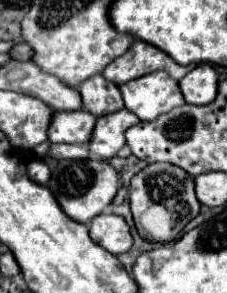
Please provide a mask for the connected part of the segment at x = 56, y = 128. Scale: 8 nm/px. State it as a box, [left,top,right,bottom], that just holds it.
[48,110,96,144]

